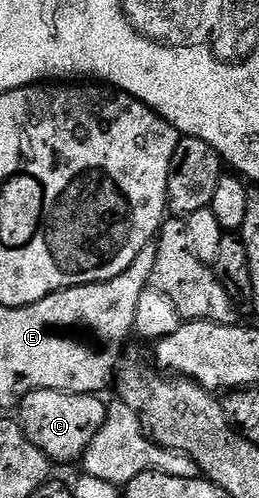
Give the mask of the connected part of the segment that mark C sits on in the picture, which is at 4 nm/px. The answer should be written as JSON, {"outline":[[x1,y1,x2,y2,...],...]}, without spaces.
{"outline":[[35,390,31,394,27,394,21,399,19,405,19,423,21,429,25,431,25,436,35,446,39,446,39,450,43,450,43,454,48,456,50,461,61,464,69,464,72,460,80,461,85,455,85,451,91,446,91,442,95,438,95,434,99,434,99,430,105,425,105,413,107,411,106,401,101,401,100,395,96,396,80,396,79,394,71,394,70,392,56,392,55,390]]}

